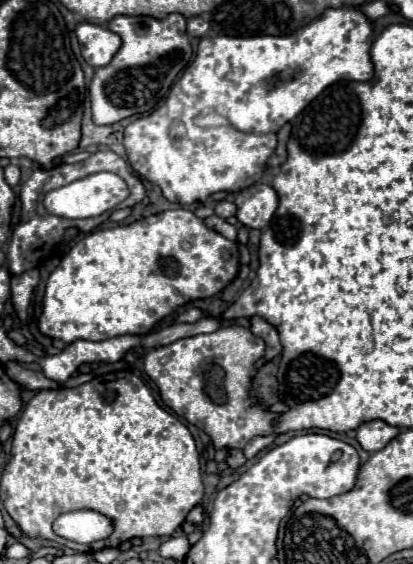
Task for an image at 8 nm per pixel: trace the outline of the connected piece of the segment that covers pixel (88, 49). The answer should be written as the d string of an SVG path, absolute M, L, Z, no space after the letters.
M88 21L76 27L76 35L82 47L82 57L94 69L110 63L110 59L116 55L116 51L122 45L122 39L118 39L118 35L114 35L110 29Z

